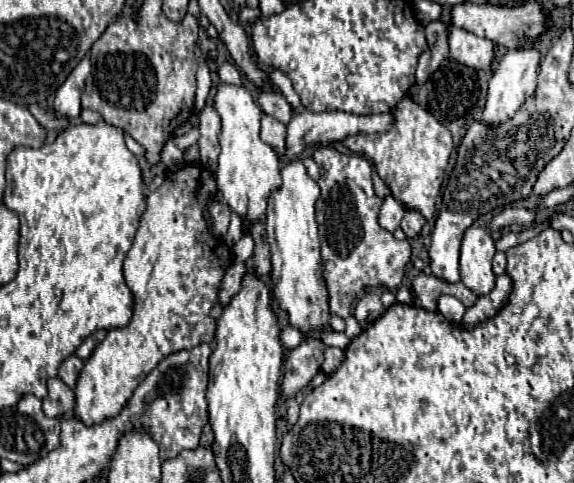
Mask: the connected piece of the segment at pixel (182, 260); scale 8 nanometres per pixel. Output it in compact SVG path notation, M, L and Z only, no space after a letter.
M186 164L168 174L162 186L148 194L148 208L142 216L134 244L124 258L124 278L134 294L134 316L128 326L108 330L106 338L96 346L86 360L76 382L76 408L74 414L86 424L100 424L106 418L120 414L140 380L154 370L154 366L168 354L198 346L198 342L212 342L216 320L210 316L212 306L218 302L218 290L226 268L232 262L232 252L222 238L214 238L208 230L204 210L216 196L216 178L212 170Z

